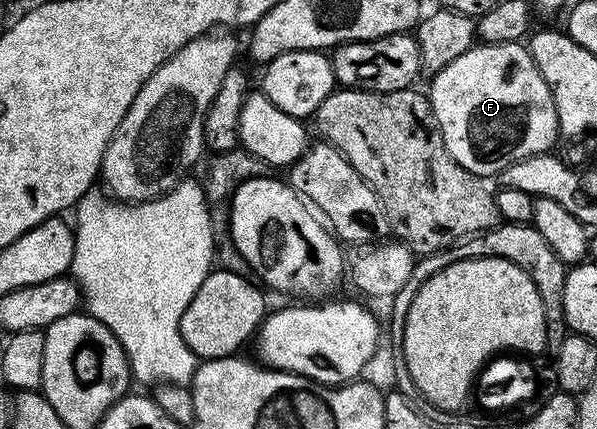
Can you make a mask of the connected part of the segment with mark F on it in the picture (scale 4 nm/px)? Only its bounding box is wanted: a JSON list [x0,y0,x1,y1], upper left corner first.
[429,42,560,177]

